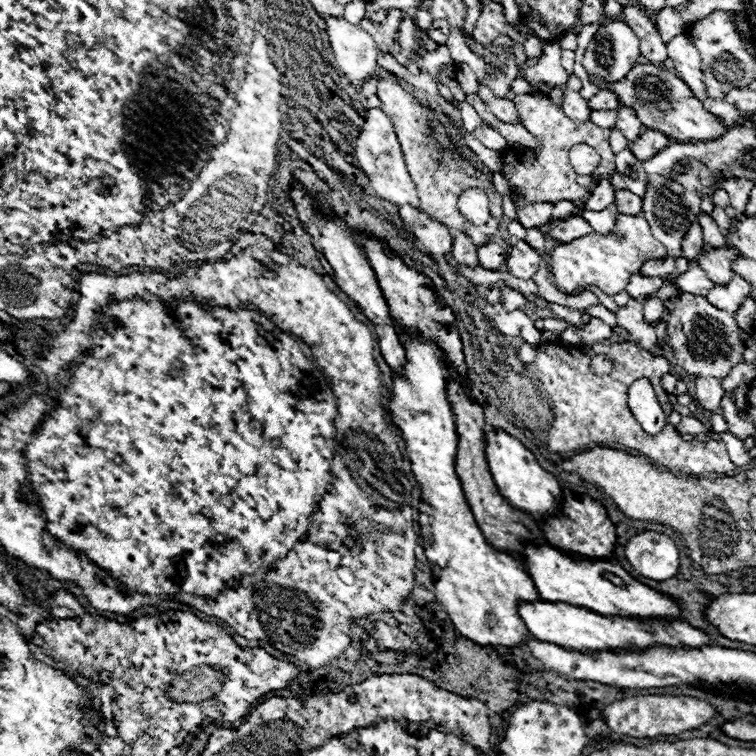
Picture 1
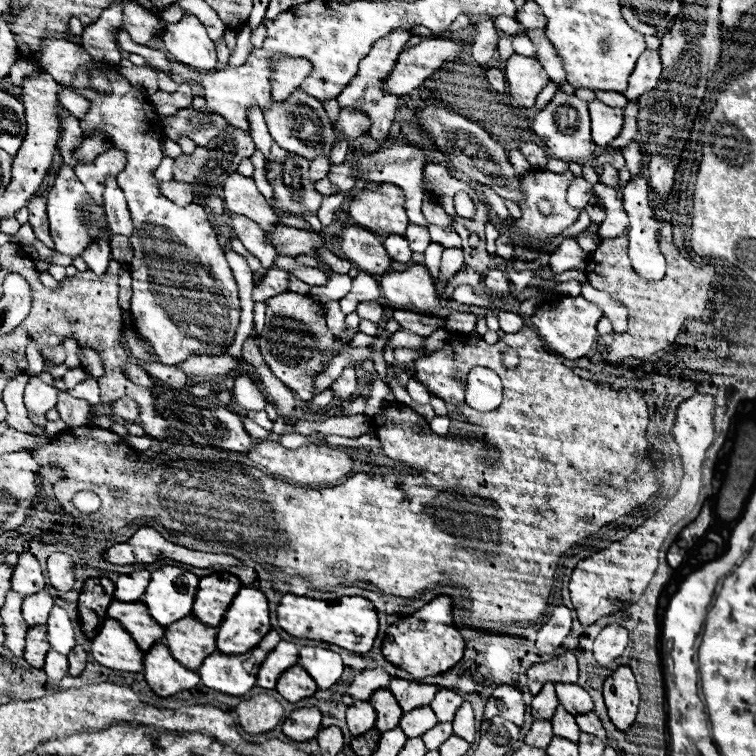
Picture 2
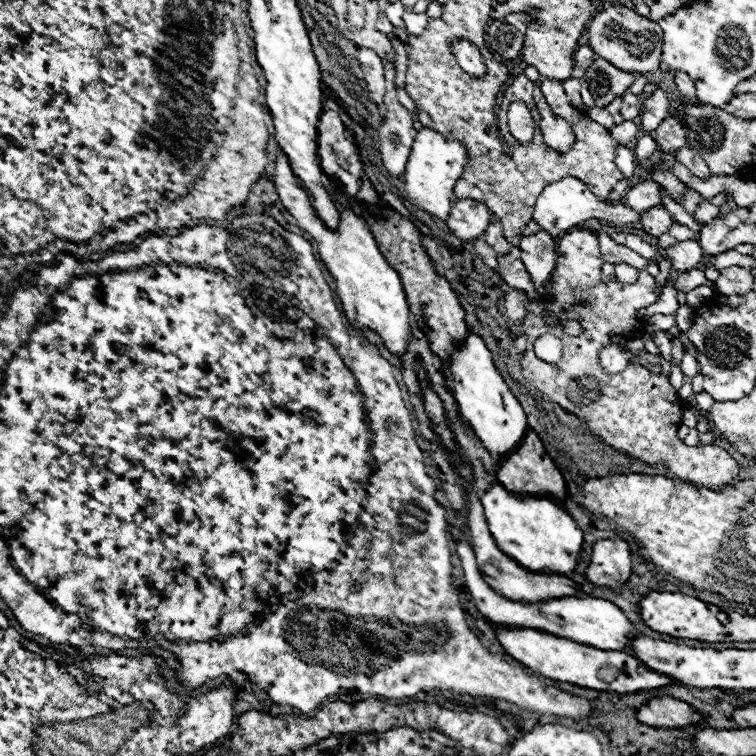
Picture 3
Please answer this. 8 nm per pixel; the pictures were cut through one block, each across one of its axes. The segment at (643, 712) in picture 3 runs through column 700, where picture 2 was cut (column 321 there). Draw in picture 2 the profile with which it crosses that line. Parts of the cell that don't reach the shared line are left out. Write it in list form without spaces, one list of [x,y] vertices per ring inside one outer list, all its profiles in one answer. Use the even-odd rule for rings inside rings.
[[[300,708],[294,710],[282,724],[282,732],[298,742],[306,742],[314,738],[320,730],[322,714],[318,708]]]

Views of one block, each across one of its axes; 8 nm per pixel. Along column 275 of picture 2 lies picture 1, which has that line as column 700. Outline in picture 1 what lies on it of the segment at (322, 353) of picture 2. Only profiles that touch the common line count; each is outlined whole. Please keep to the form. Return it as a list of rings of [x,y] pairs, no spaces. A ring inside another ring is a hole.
[[[680,292],[676,298],[664,300],[664,308],[664,320],[668,322],[668,344],[676,354],[678,366],[682,366],[686,372],[722,380],[734,364],[742,362],[746,342],[740,338],[732,314],[718,310],[704,296],[696,296],[690,292]]]

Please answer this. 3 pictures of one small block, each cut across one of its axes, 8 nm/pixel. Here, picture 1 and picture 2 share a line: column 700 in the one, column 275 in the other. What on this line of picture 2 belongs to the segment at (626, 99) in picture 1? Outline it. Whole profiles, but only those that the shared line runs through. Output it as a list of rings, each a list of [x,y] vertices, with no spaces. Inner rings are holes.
[[[294,90],[290,94],[290,98],[282,104],[272,104],[272,108],[268,108],[264,112],[264,118],[266,118],[272,138],[276,140],[276,144],[280,148],[294,152],[306,160],[316,160],[318,156],[328,156],[336,142],[336,132],[332,128],[330,118],[324,112],[322,102],[318,102],[316,98],[308,96],[302,90]]]

